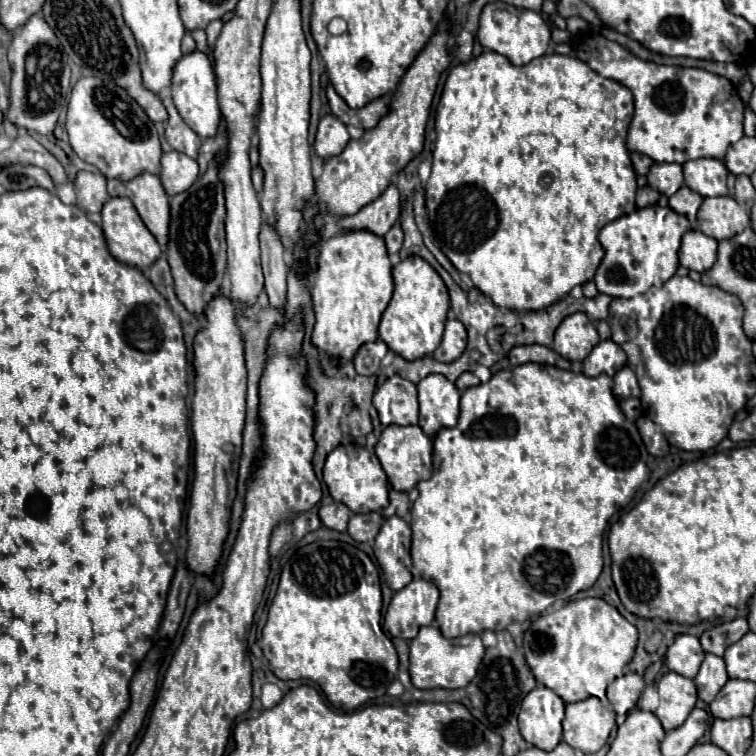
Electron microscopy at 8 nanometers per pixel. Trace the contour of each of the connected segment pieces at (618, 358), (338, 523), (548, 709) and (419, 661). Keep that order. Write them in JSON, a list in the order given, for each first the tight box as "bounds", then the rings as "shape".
[{"bounds":[582,340,628,376],"shape":[[[602,340],[582,362],[582,372],[586,376],[598,376],[598,374],[614,376],[620,368],[626,366],[626,360],[628,358],[624,350],[616,342]]]},{"bounds":[318,504,350,532],"shape":[[[328,504],[328,506],[322,506],[318,510],[318,516],[322,520],[322,524],[330,530],[338,530],[338,532],[344,532],[346,526],[348,526],[348,518],[350,518],[350,510],[344,506],[344,504]]]},{"bounds":[518,686,564,750],"shape":[[[546,686],[534,688],[522,702],[518,722],[524,740],[540,750],[554,750],[562,740],[564,702]]]},{"bounds":[410,626,484,690],"shape":[[[424,626],[410,642],[410,678],[414,672],[414,686],[420,690],[434,688],[464,688],[476,676],[480,660],[484,656],[484,644],[478,634],[466,634],[460,638],[444,638],[440,628]]]}]

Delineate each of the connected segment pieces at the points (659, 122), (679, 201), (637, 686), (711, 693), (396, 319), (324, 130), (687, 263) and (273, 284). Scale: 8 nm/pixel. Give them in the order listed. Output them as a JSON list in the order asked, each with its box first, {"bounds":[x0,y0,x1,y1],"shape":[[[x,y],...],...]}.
[{"bounds":[574,34,744,164],"shape":[[[588,34],[584,40],[576,40],[574,52],[576,58],[586,62],[596,74],[612,78],[632,92],[634,118],[626,138],[626,148],[630,152],[646,154],[656,162],[676,164],[696,158],[722,160],[728,146],[744,136],[744,102],[724,76],[710,74],[700,68],[658,66],[654,62],[644,62],[602,34]]]},{"bounds":[670,186,702,224],"shape":[[[682,186],[676,194],[670,196],[670,208],[678,214],[684,214],[692,224],[696,224],[696,212],[702,204],[702,196],[692,192],[688,186]]]},{"bounds":[608,672,644,724],"shape":[[[628,672],[620,678],[616,678],[608,686],[608,700],[618,714],[618,724],[626,718],[626,714],[636,706],[640,694],[644,690],[644,678],[636,672]]]},{"bounds":[694,654,728,704],"shape":[[[706,654],[694,682],[698,688],[698,698],[702,698],[706,704],[710,704],[716,698],[716,694],[720,692],[720,688],[728,682],[724,660],[714,654]]]},{"bounds":[378,256,450,360],"shape":[[[408,256],[400,264],[396,264],[392,268],[392,278],[394,278],[394,294],[388,308],[382,314],[378,336],[386,342],[386,346],[394,354],[402,356],[404,360],[430,356],[442,340],[446,312],[450,306],[448,290],[438,272],[420,256]]]},{"bounds":[314,116,350,160],"shape":[[[324,116],[318,126],[318,134],[314,140],[314,152],[318,158],[328,160],[338,156],[350,142],[350,134],[346,126],[336,116]]]},{"bounds":[678,230,718,274],"shape":[[[690,230],[682,238],[678,258],[684,268],[702,274],[716,262],[716,252],[718,252],[718,242],[714,238],[702,234],[700,230]]]},{"bounds":[260,222,288,310],"shape":[[[266,222],[260,232],[260,250],[262,250],[262,270],[264,270],[264,290],[270,298],[270,306],[282,310],[286,306],[286,274],[288,262],[284,246],[278,240],[278,234]]]}]

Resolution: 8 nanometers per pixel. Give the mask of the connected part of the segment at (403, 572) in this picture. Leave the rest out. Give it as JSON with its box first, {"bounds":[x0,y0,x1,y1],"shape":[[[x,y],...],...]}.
{"bounds":[374,516,412,592],"shape":[[[398,516],[388,518],[376,536],[374,554],[376,554],[376,560],[382,568],[382,572],[384,572],[386,584],[394,592],[398,592],[400,588],[404,588],[406,584],[412,582],[412,574],[409,569],[412,566],[411,538],[410,525]]]}

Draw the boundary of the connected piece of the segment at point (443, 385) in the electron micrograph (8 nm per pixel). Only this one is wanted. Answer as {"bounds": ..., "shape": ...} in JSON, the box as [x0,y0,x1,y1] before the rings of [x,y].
{"bounds":[418,374,458,436],"shape":[[[430,374],[418,382],[420,428],[426,436],[434,436],[440,428],[452,428],[458,422],[458,388],[440,374]]]}

